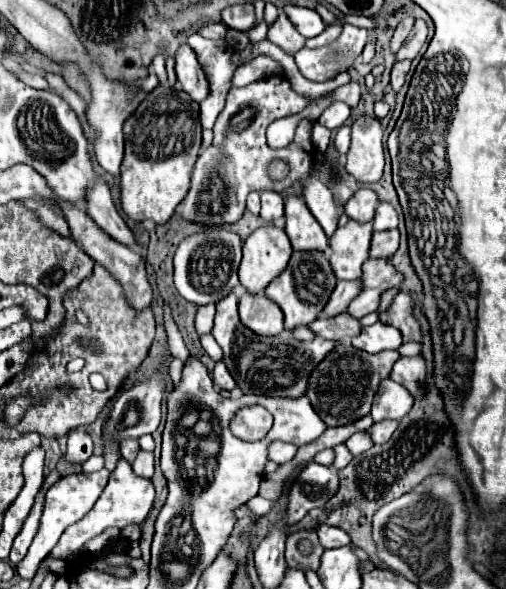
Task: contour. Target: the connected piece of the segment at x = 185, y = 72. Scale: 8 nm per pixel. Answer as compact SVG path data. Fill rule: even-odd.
M182 45L176 51L176 75L178 75L178 81L180 81L182 89L194 101L202 101L210 93L208 79L206 79L204 71L202 71L194 51L188 45Z

